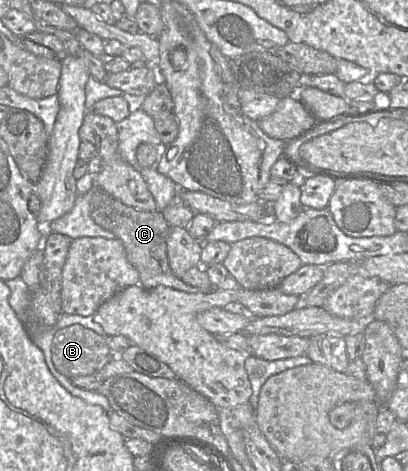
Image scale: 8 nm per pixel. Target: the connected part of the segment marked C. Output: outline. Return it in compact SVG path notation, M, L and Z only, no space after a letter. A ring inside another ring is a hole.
M95 184L91 189L90 215L98 226L110 231L122 242L127 260L138 271L139 284L144 289L163 285L187 293L207 292L184 283L171 271L167 257L167 236L170 225L160 211L136 210L121 203Z

